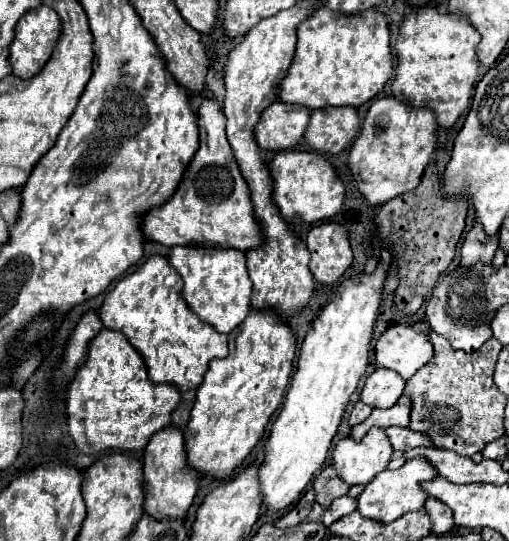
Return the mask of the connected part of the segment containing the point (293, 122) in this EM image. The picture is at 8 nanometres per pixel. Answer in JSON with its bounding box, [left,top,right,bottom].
[255,102,311,150]

